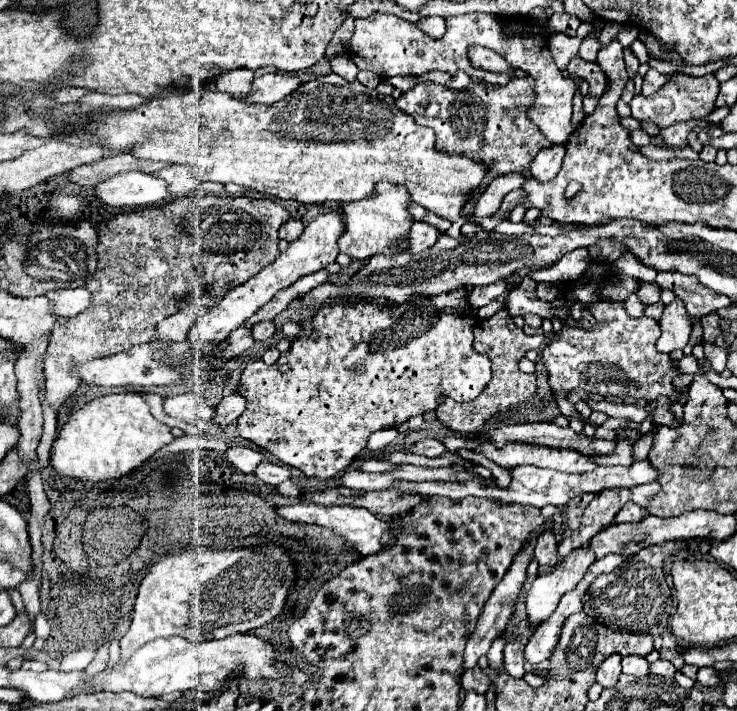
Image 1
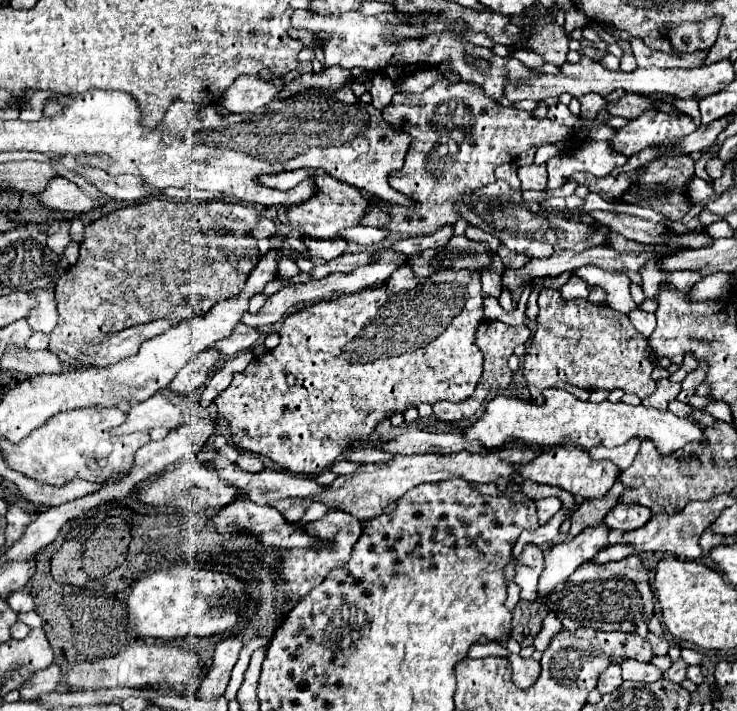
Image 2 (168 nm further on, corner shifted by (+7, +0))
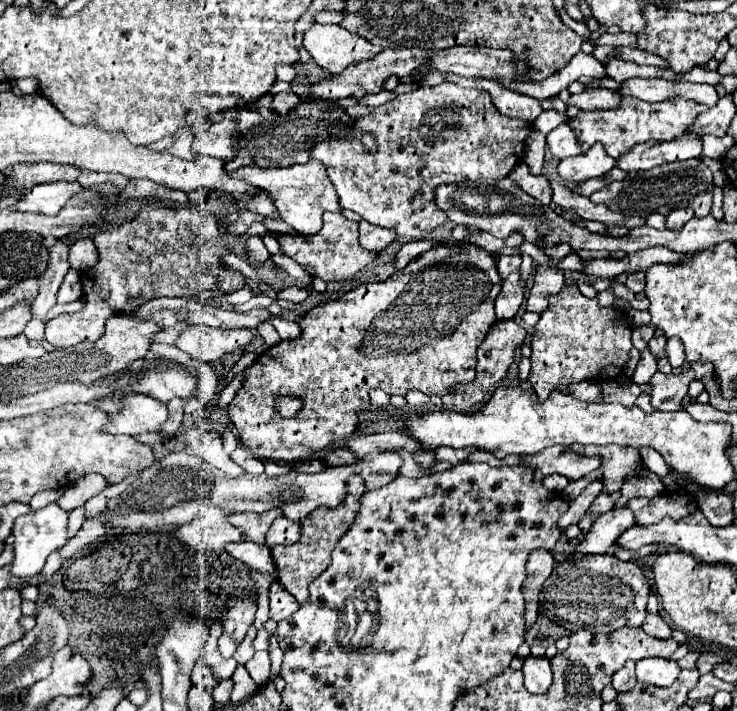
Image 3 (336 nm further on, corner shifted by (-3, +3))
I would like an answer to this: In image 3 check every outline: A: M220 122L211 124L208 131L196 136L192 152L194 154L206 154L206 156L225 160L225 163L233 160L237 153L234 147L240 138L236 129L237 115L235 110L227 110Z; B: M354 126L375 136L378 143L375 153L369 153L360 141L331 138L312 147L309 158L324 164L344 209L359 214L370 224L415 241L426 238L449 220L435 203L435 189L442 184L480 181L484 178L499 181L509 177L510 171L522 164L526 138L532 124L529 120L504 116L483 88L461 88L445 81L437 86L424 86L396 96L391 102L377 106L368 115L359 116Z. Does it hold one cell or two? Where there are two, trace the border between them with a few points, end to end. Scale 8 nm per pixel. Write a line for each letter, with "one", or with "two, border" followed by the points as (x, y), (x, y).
A: one
B: one

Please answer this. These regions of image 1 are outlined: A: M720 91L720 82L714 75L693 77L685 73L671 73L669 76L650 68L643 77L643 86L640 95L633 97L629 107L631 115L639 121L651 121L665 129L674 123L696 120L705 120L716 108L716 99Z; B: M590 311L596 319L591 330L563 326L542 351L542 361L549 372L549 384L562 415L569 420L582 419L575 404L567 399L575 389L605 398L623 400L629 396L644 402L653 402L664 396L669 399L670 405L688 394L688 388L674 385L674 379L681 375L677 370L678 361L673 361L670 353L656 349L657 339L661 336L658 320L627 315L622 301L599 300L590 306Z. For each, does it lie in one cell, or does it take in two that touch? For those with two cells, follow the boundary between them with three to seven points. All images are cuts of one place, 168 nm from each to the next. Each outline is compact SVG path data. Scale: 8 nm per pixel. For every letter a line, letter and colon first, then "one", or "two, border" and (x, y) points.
A: two, border (668, 76), (652, 94), (648, 96), (641, 94)
B: one

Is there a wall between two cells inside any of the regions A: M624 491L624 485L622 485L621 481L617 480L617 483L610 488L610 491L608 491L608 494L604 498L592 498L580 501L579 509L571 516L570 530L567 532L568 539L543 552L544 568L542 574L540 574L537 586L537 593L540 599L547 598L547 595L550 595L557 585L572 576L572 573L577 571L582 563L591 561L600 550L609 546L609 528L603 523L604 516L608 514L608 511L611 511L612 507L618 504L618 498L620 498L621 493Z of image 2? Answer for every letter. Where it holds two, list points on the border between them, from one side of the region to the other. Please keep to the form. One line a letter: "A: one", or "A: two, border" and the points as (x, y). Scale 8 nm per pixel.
A: two, border (602, 522), (592, 523), (578, 534), (568, 538)

